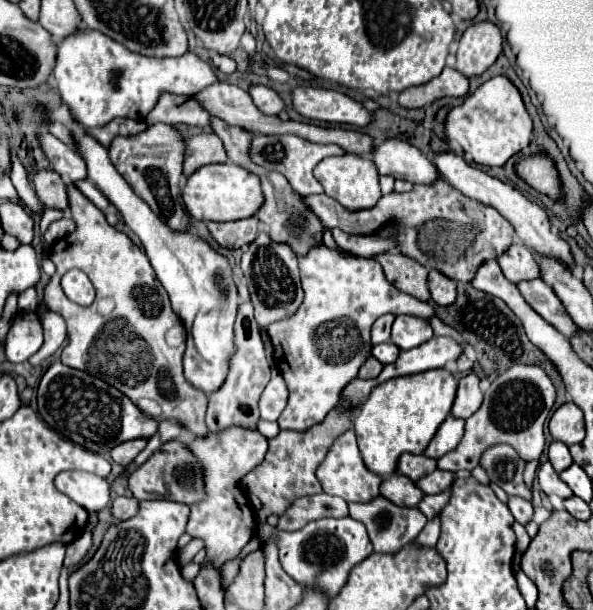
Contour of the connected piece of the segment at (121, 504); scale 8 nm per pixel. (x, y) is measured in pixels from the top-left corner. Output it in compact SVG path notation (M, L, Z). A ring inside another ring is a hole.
M117 497L113 501L113 515L117 519L129 519L137 515L139 511L139 501L135 497Z

